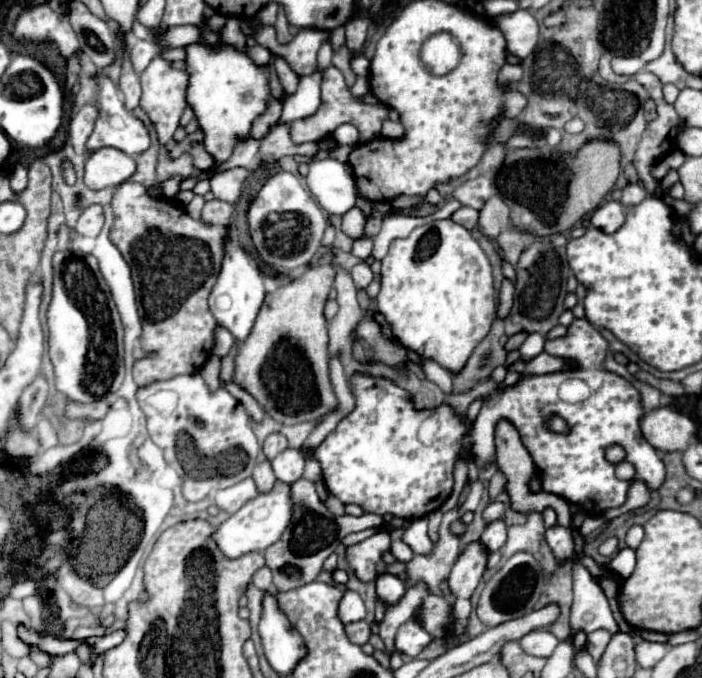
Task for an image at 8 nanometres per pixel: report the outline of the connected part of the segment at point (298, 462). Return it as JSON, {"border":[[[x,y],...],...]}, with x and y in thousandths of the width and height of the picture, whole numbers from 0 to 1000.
{"border":[[[410,661],[410,664],[405,664],[402,670],[396,670],[387,678],[387,690],[390,690],[390,699],[393,699],[396,708],[402,708],[407,714],[416,714],[425,705],[430,705],[430,696],[433,696],[433,673],[427,670],[427,664]]]}

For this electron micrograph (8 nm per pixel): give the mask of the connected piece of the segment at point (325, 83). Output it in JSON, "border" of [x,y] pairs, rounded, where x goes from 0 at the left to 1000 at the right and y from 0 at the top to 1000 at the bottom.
{"border":[[[467,97],[459,106],[459,156],[456,162],[433,177],[419,177],[413,183],[413,204],[419,212],[433,212],[433,209],[453,209],[453,206],[464,206],[467,201],[473,201],[473,195],[484,186],[484,183],[504,183],[513,192],[513,212],[527,209],[536,204],[536,198],[544,189],[547,174],[553,174],[553,159],[550,156],[530,156],[530,153],[519,153],[519,150],[507,150],[496,133],[496,127],[490,124],[490,112],[479,97]]]}

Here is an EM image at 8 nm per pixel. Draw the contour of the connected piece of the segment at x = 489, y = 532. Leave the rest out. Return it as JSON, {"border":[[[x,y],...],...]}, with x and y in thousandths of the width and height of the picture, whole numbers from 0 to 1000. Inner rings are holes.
{"border":[[[709,764],[709,767],[704,767],[704,770],[698,770],[692,776],[692,782],[687,785],[687,794],[684,796],[687,796],[687,802],[698,814],[712,811],[718,805],[718,799],[721,799],[721,782],[724,782],[724,776],[721,776],[718,764]]]}

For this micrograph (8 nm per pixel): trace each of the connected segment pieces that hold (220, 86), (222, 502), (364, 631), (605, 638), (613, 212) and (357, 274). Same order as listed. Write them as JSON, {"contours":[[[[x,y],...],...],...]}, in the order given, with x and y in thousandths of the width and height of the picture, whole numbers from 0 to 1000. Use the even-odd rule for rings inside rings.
{"contours":[[[[288,41],[288,50],[291,50],[291,65],[274,65],[265,71],[265,77],[268,77],[265,94],[268,94],[268,109],[271,109],[268,153],[276,159],[276,168],[282,174],[282,186],[291,195],[291,215],[293,215],[296,227],[302,227],[311,242],[316,242],[319,236],[328,233],[336,209],[345,209],[353,204],[359,180],[379,162],[379,153],[385,145],[385,124],[382,124],[385,103],[382,103],[382,97],[376,97],[376,100],[365,97],[348,77],[339,77],[330,68],[313,65],[308,71],[305,68],[311,62],[308,47]]],[[[350,705],[350,708],[339,711],[339,714],[328,717],[328,720],[311,723],[311,726],[305,729],[305,743],[308,743],[313,752],[319,752],[319,755],[333,758],[333,755],[339,755],[353,737],[359,737],[365,729],[368,729],[368,723],[365,723],[362,708],[359,708],[359,705]]],[[[513,914],[513,917],[501,917],[501,920],[493,920],[493,935],[499,941],[499,947],[516,953],[524,947],[527,941],[527,923],[521,914]]],[[[846,929],[846,932],[838,935],[835,953],[838,953],[838,962],[840,962],[840,968],[846,971],[846,976],[852,976],[855,968],[860,965],[860,959],[863,959],[863,953],[866,953],[866,947],[869,947],[869,938],[872,938],[872,935],[869,935],[866,929]]],[[[869,295],[843,313],[840,327],[846,336],[872,345],[889,330],[889,304],[877,295]]],[[[510,389],[510,392],[501,395],[501,413],[507,419],[507,428],[524,425],[524,419],[530,416],[530,410],[533,410],[533,404],[530,404],[530,398],[527,398],[524,389]]]]}

